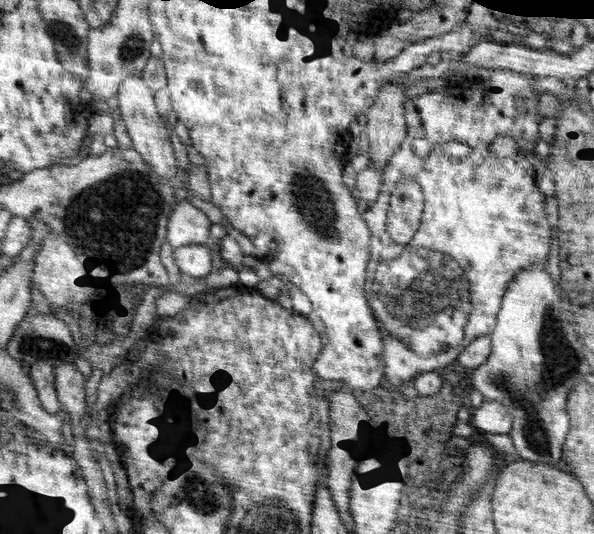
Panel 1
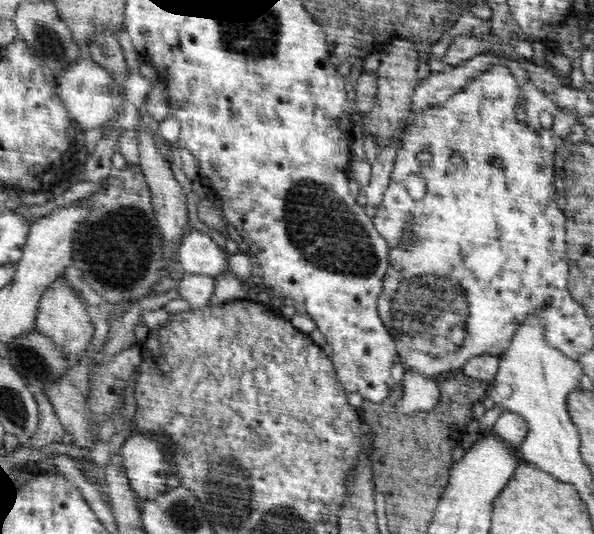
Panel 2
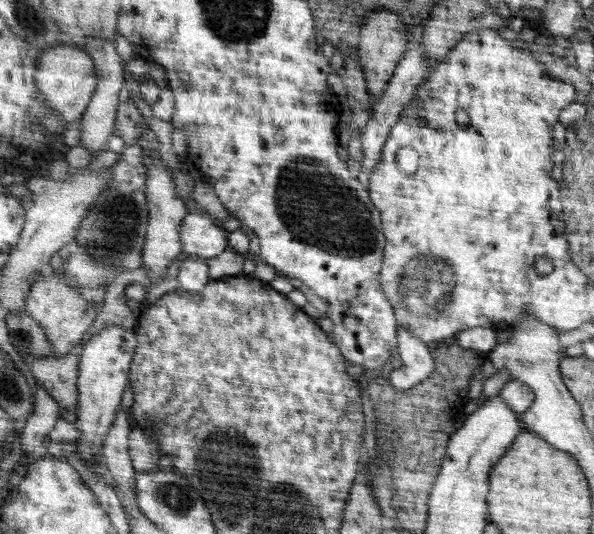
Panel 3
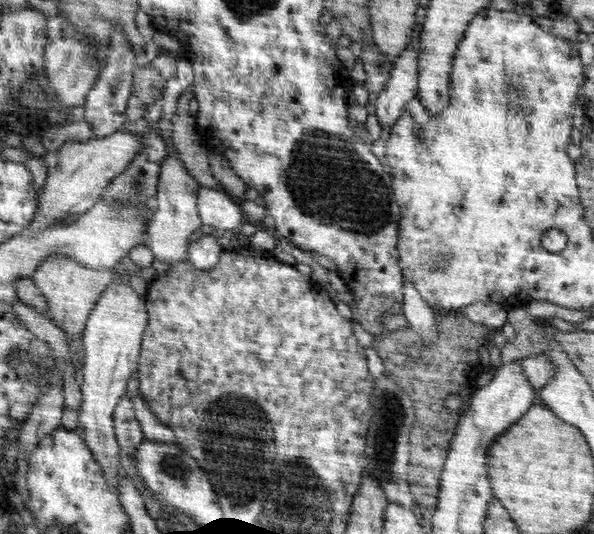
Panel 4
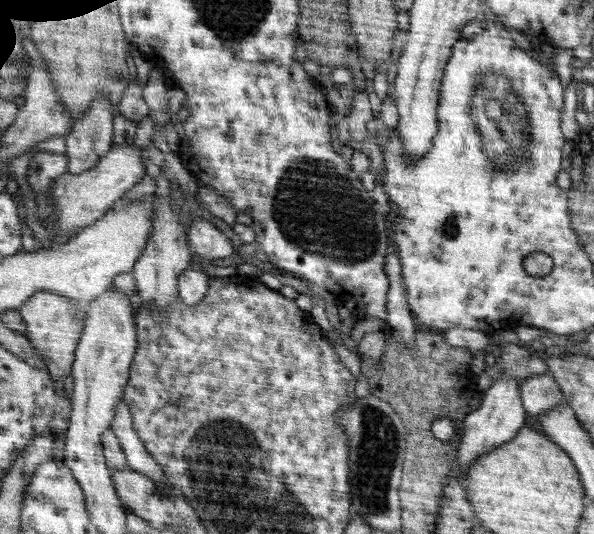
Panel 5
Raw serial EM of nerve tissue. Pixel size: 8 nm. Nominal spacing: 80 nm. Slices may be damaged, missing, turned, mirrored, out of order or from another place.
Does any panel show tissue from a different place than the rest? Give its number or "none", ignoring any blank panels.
none

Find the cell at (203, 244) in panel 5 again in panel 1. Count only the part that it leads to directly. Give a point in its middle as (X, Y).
(188, 226)

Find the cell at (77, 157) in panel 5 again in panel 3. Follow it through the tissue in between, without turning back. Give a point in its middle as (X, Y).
(98, 124)

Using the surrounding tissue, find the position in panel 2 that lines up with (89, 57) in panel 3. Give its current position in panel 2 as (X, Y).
(100, 74)

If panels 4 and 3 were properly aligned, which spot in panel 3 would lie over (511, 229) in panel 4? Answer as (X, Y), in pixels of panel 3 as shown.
(499, 254)

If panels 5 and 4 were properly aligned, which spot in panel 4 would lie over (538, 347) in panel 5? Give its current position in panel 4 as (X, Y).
(549, 323)

